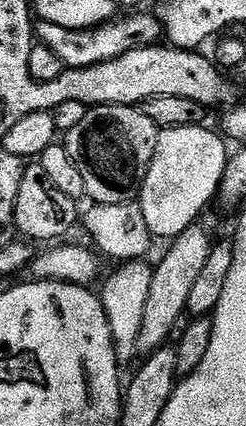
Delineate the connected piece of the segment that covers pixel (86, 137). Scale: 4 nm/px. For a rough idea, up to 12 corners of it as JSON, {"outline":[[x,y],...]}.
{"outline":[[96,104],[65,132],[92,205],[138,201],[161,129]]}

